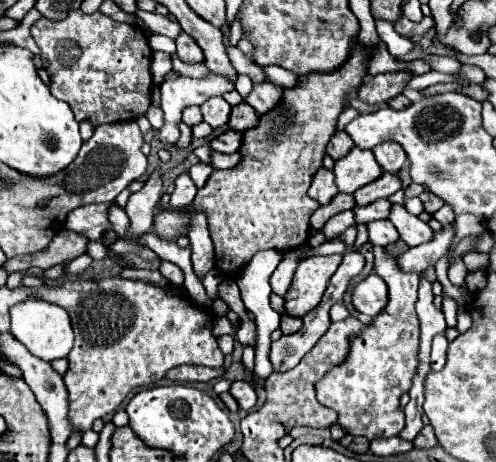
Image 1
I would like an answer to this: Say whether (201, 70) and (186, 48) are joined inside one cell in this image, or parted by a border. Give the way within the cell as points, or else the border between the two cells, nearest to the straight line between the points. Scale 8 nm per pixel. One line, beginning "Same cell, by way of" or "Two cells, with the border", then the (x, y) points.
Two cells, with the border (176, 53), (177, 56), (179, 56), (179, 58), (187, 64), (201, 63), (204, 61)

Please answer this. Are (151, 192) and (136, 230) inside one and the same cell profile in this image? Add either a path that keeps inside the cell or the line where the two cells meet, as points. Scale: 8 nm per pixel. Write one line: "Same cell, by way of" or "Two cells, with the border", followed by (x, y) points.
Same cell, by way of (146, 211)

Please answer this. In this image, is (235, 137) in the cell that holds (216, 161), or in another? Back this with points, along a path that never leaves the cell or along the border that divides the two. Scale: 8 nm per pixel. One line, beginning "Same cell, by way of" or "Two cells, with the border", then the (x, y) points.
Two cells, with the border (211, 150), (216, 150), (217, 152), (222, 153), (238, 152)

